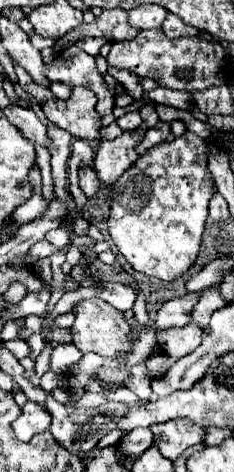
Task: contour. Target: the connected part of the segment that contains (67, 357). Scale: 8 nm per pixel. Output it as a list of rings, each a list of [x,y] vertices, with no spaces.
[[[57,344],[53,348],[51,368],[55,374],[63,374],[71,364],[75,364],[75,360],[81,360],[81,356],[83,354],[79,348],[75,348],[75,344]]]

